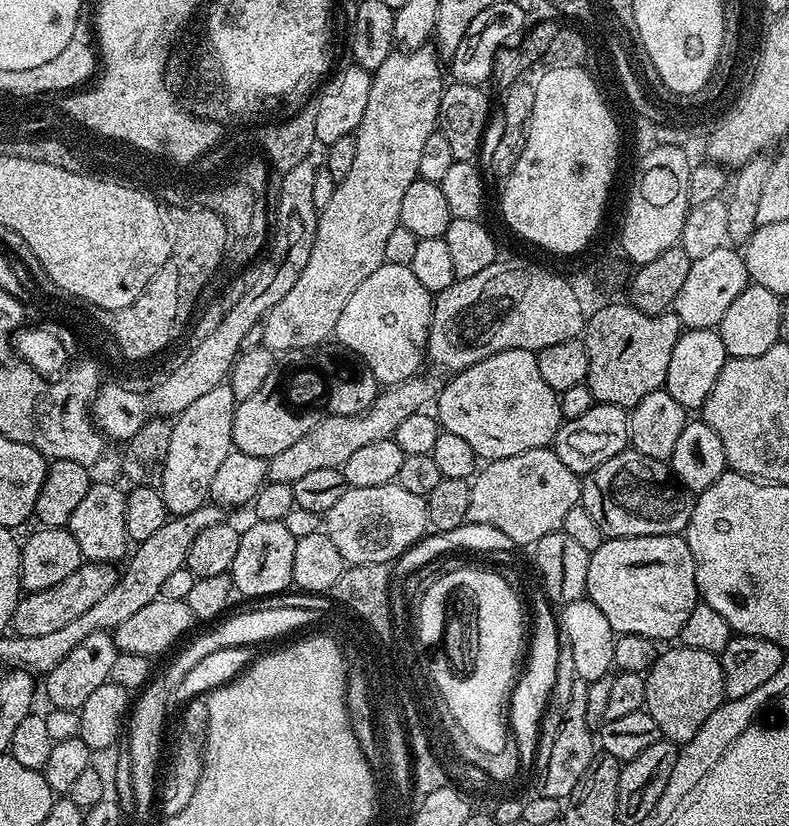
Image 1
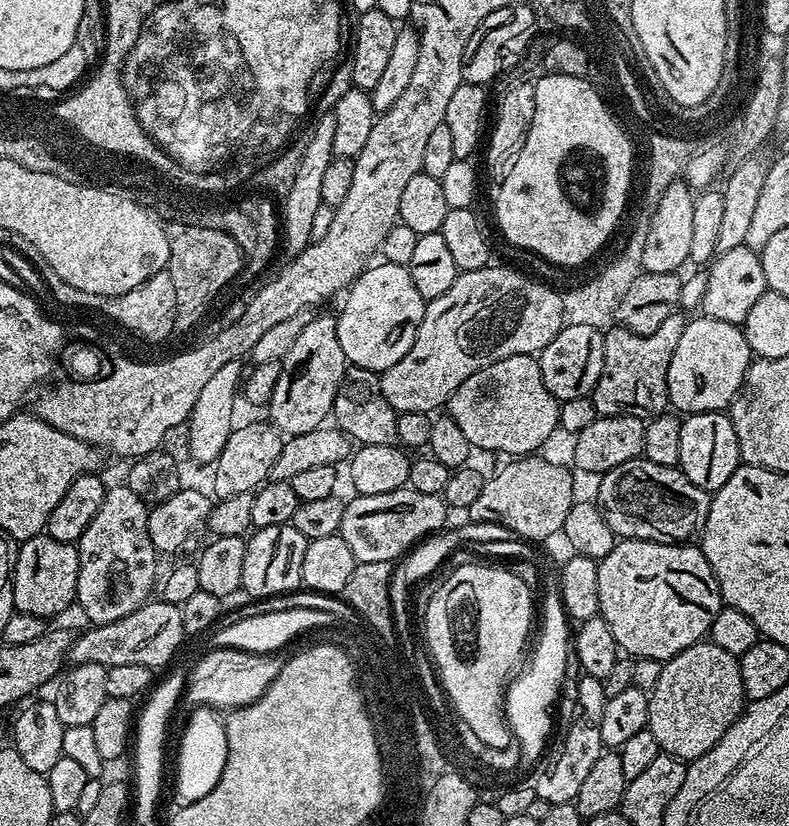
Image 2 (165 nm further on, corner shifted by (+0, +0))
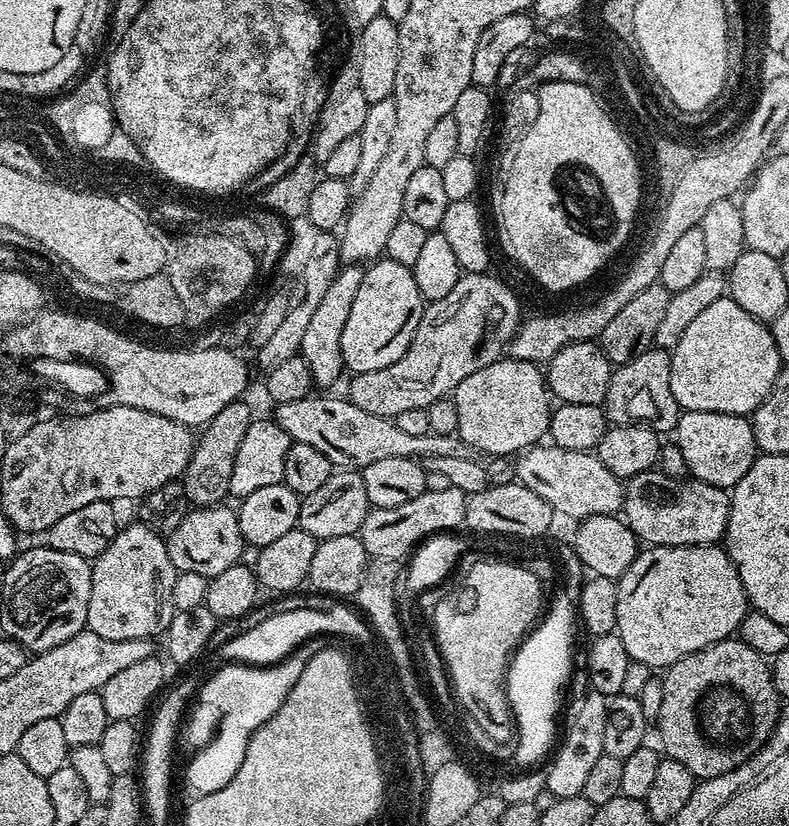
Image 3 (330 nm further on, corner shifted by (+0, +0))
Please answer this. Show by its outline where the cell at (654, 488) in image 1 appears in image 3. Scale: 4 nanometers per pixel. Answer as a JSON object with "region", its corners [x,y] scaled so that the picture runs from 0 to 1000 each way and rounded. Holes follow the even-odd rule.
{"region":[[[835,569],[815,571],[791,586],[788,628],[798,637],[807,655],[821,661],[875,663],[880,659],[907,659],[914,653],[925,627],[925,600],[919,592],[891,586],[881,579],[856,581]]]}

